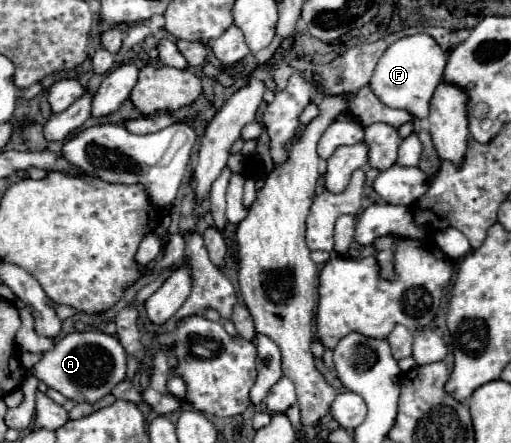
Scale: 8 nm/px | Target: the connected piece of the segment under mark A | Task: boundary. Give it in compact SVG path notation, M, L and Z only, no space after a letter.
M101 331L65 335L49 351L43 351L41 359L31 367L39 381L77 403L95 403L111 393L111 389L125 379L125 369L125 349L119 339Z

